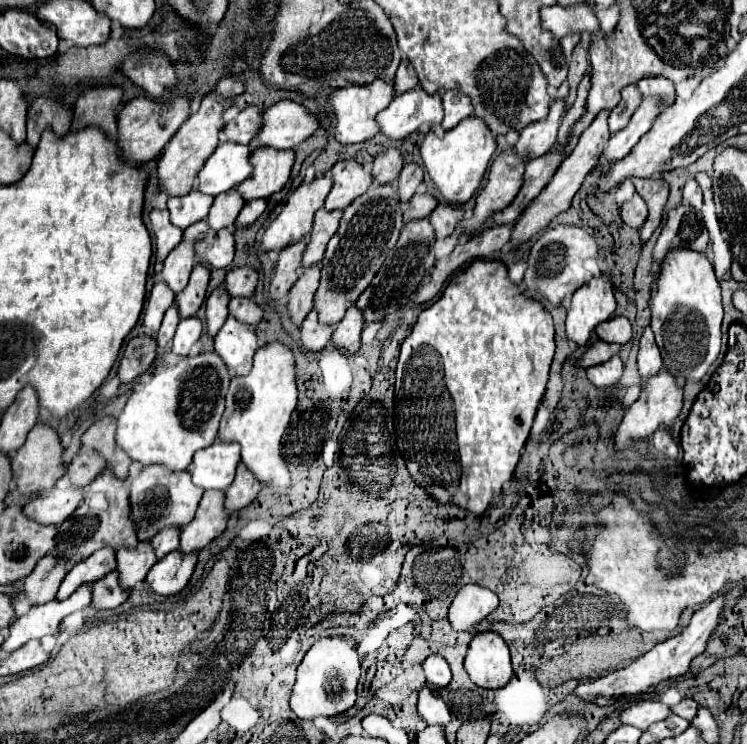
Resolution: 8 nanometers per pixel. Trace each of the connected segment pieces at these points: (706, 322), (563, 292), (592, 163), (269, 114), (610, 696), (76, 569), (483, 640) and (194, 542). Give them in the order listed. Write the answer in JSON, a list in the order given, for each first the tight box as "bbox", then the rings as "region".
[{"bbox":[651,248,721,380],"region":[[[677,248],[665,254],[651,294],[651,328],[663,356],[663,366],[679,378],[701,380],[721,348],[721,286],[703,252]]]},{"bbox":[523,226,599,304],"region":[[[557,226],[547,230],[531,248],[529,266],[523,278],[527,286],[527,294],[533,298],[549,300],[551,304],[559,304],[567,294],[573,294],[581,284],[593,278],[591,272],[585,270],[583,262],[589,258],[597,258],[599,246],[595,238],[583,230],[581,226]]]},{"bbox":[513,110,611,244],"region":[[[601,110],[601,114],[597,114],[597,118],[589,124],[589,130],[581,132],[581,142],[577,142],[577,150],[573,150],[573,154],[569,154],[569,158],[565,158],[565,162],[561,162],[561,166],[557,168],[557,172],[553,174],[551,182],[547,184],[547,188],[523,210],[523,214],[519,216],[515,230],[513,230],[513,244],[521,244],[525,240],[529,240],[531,236],[535,236],[537,232],[545,230],[547,224],[561,212],[565,212],[571,206],[573,196],[577,194],[577,190],[581,188],[585,176],[597,166],[601,150],[605,148],[605,142],[609,142],[611,134],[609,134],[609,126],[607,126],[607,118],[609,118],[611,110]]]},{"bbox":[249,100,321,150],"region":[[[281,100],[273,104],[265,110],[263,120],[265,124],[259,136],[249,144],[251,150],[257,146],[273,146],[279,150],[295,148],[321,126],[321,120],[295,100]]]},{"bbox":[573,596,723,706],"region":[[[717,596],[715,600],[711,600],[709,604],[701,606],[693,614],[689,626],[681,634],[677,634],[673,638],[667,638],[665,642],[655,644],[653,650],[649,650],[647,654],[643,654],[641,658],[637,658],[635,662],[631,662],[629,666],[625,666],[621,670],[613,670],[607,676],[601,676],[601,678],[591,680],[591,682],[585,682],[585,684],[579,684],[573,690],[573,696],[579,696],[585,702],[589,702],[589,698],[591,698],[591,702],[595,702],[599,706],[607,706],[607,704],[615,704],[615,700],[619,700],[619,698],[631,698],[631,696],[639,696],[639,694],[653,692],[659,682],[669,680],[669,678],[683,676],[687,672],[691,660],[705,650],[707,640],[709,640],[711,632],[717,626],[721,608],[723,608],[723,596]]]},{"bbox":[57,548,117,600],"region":[[[109,548],[97,550],[97,554],[91,554],[89,558],[85,558],[85,562],[77,562],[77,566],[73,566],[69,570],[65,580],[61,582],[57,598],[59,600],[69,598],[81,584],[95,582],[95,580],[103,578],[107,572],[111,572],[115,568],[117,568],[115,550],[109,550]]]},{"bbox":[465,632,513,688],"region":[[[477,632],[469,642],[465,670],[481,688],[501,688],[513,676],[509,648],[505,640],[493,632]]]},{"bbox":[181,490,227,554],"region":[[[209,490],[203,494],[195,518],[181,530],[181,550],[185,554],[205,548],[213,538],[217,538],[227,528],[225,514],[225,492]]]}]

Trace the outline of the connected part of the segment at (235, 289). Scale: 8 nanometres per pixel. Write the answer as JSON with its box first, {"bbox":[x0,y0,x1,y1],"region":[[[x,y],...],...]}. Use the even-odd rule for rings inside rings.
{"bbox":[225,268,259,298],"region":[[[233,268],[225,278],[225,288],[231,294],[231,298],[235,296],[249,298],[257,288],[257,280],[259,272],[255,268]]]}

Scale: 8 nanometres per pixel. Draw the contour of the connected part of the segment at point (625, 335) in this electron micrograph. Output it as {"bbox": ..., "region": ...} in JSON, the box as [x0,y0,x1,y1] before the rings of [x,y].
{"bbox":[595,316,633,344],"region":[[[613,316],[613,318],[605,320],[601,326],[597,326],[595,334],[599,336],[599,340],[615,342],[615,344],[627,344],[633,336],[631,324],[625,316]]]}

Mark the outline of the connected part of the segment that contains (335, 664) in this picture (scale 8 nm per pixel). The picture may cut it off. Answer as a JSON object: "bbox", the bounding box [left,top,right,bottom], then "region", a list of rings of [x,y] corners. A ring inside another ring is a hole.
{"bbox":[291,636,361,720],"region":[[[329,636],[317,640],[303,662],[297,668],[297,682],[291,694],[291,710],[301,720],[313,720],[315,716],[337,716],[355,704],[355,690],[359,684],[361,662],[357,644],[351,636]]]}

